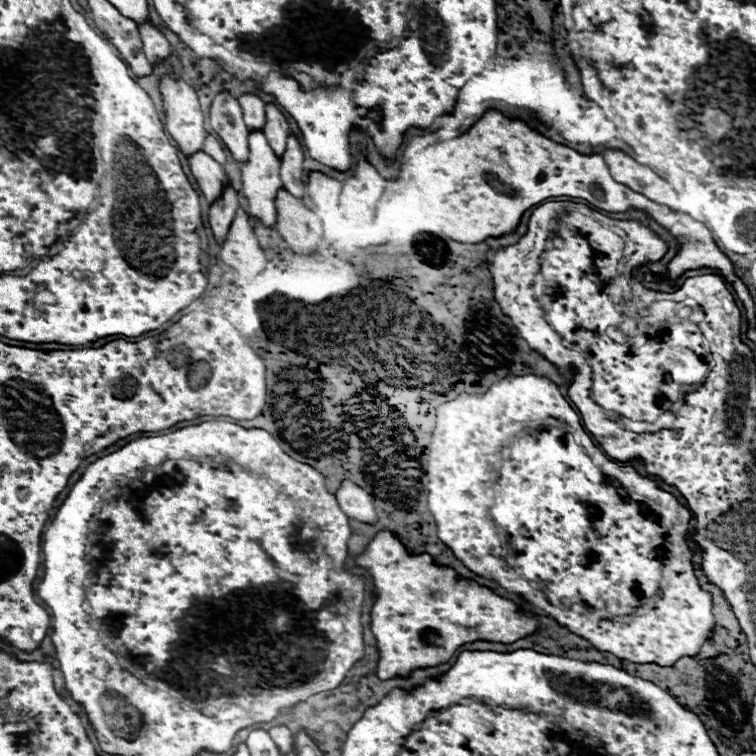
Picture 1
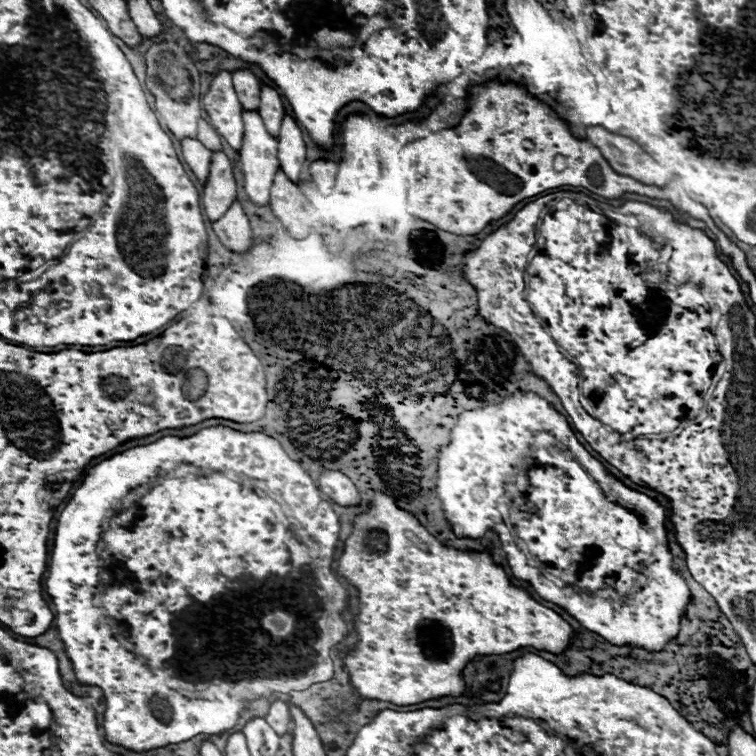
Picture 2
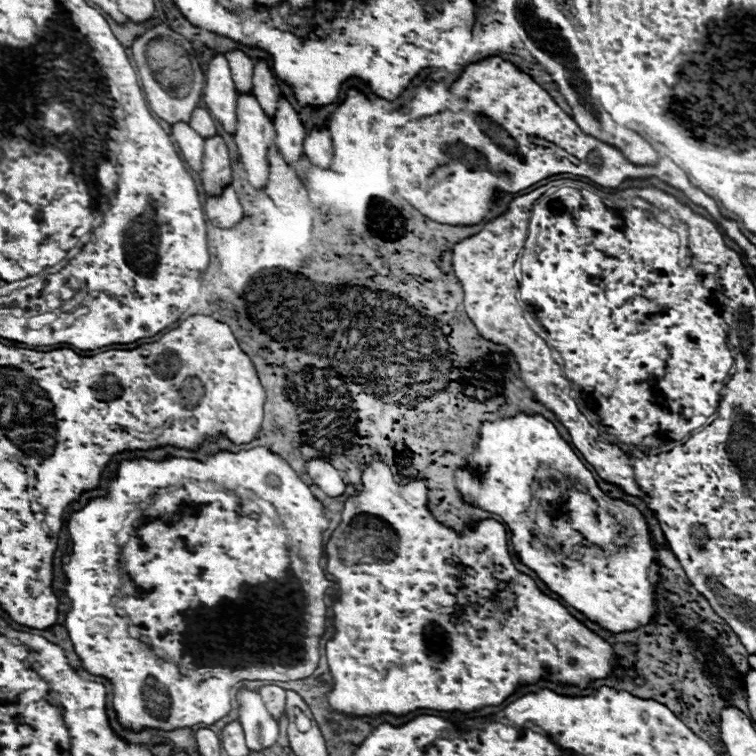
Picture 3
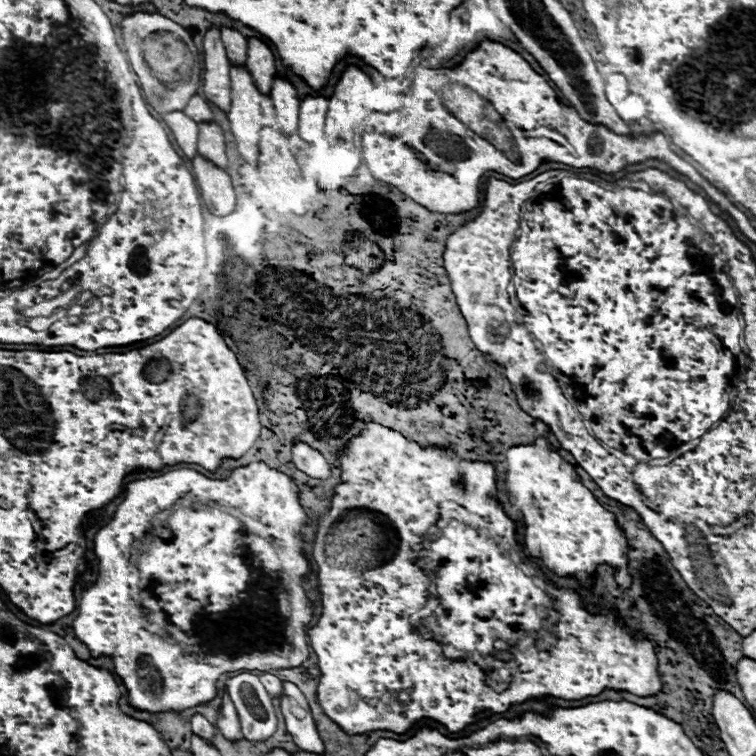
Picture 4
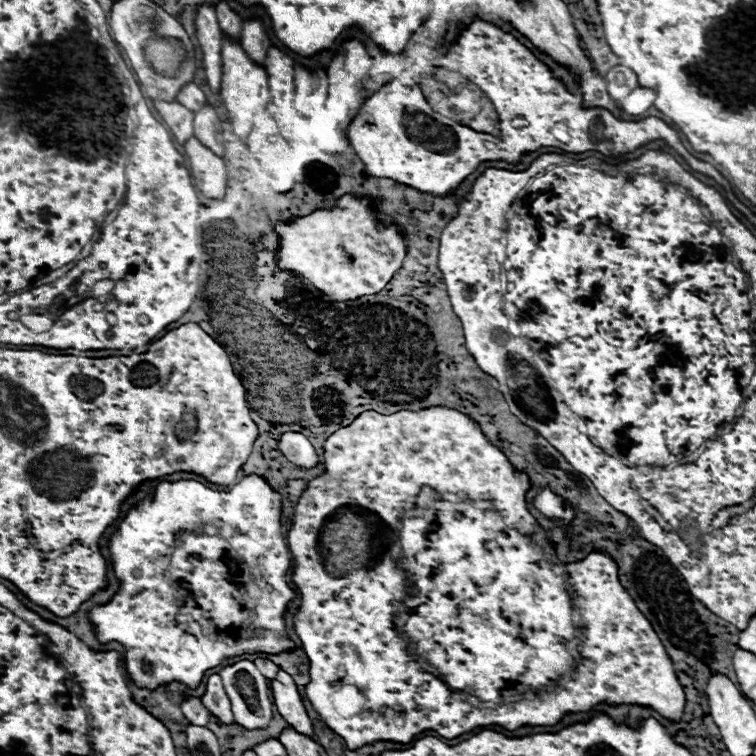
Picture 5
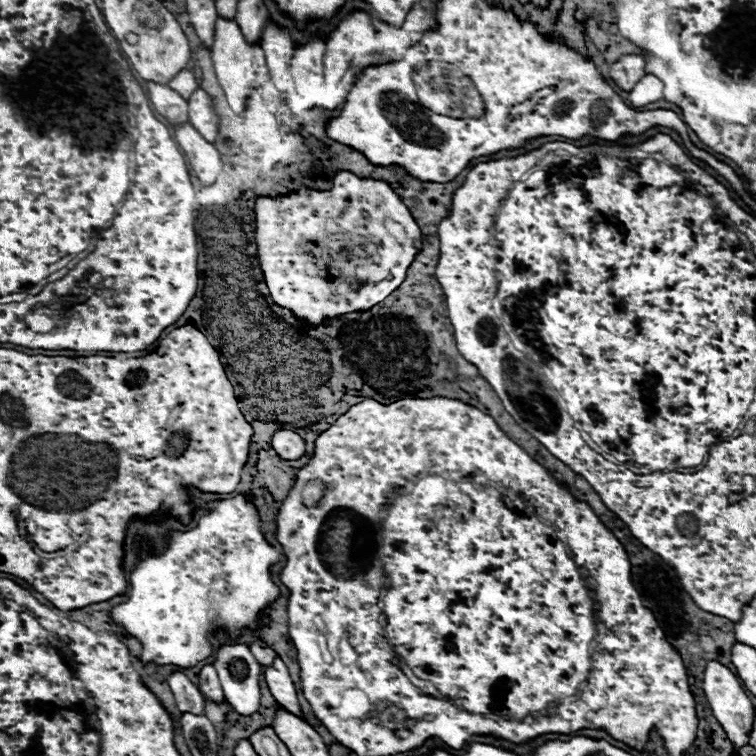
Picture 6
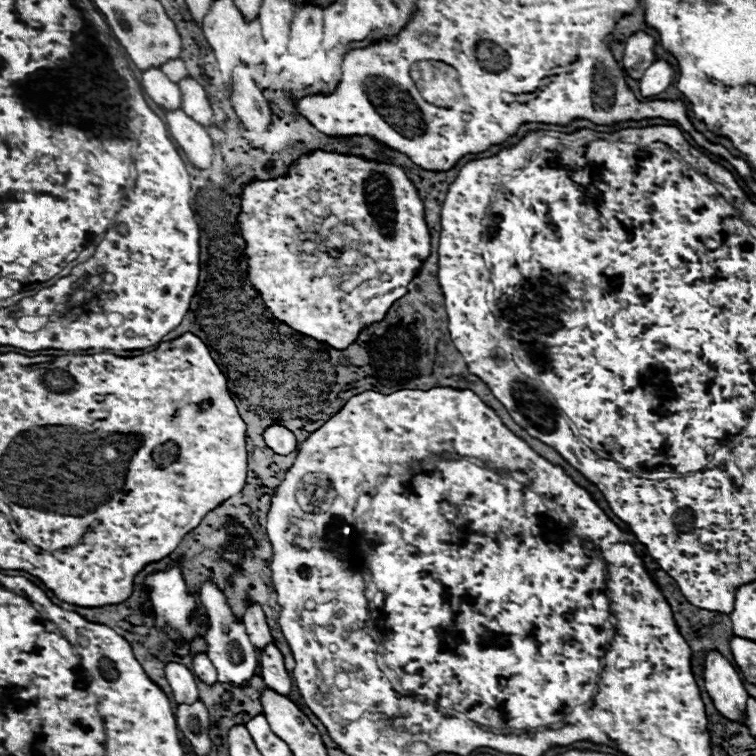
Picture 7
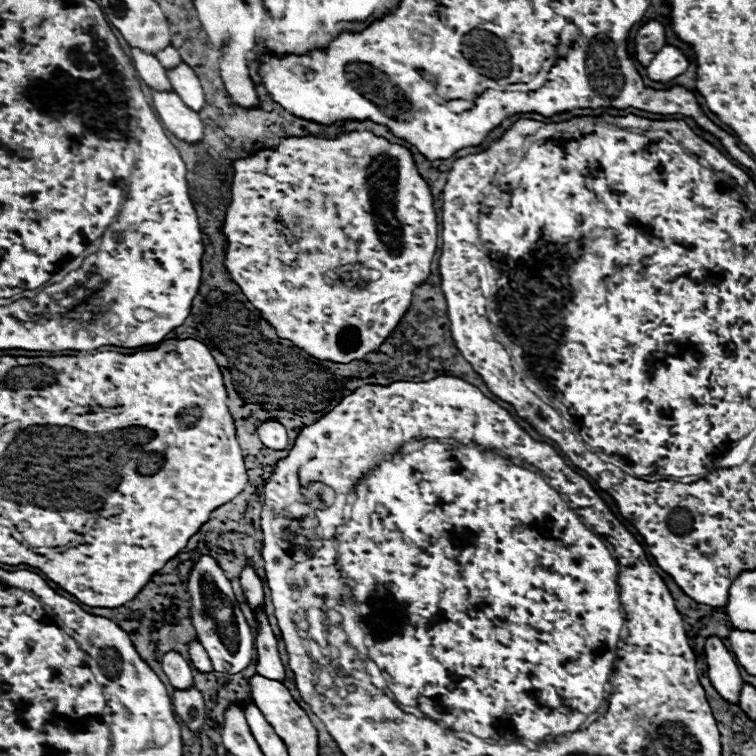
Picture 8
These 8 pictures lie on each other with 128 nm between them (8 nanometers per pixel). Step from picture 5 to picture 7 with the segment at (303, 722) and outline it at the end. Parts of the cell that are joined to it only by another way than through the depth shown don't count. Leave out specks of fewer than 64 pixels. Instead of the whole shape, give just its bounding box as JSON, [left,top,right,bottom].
[260,644,292,696]

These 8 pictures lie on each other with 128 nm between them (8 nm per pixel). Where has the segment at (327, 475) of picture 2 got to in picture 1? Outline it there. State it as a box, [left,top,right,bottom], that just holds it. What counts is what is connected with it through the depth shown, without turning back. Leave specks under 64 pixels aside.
[336,480,378,524]

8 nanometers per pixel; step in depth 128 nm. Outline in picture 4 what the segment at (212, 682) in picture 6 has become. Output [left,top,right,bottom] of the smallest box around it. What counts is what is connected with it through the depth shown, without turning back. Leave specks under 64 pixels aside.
[216,694,242,742]

